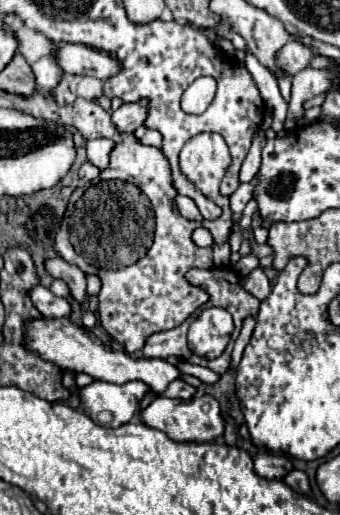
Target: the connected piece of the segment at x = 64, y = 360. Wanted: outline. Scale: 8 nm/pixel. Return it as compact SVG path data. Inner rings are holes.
M40 316L34 320L28 320L24 324L24 340L30 352L38 354L42 360L56 364L62 370L76 370L92 376L94 380L104 380L112 384L124 384L130 380L140 380L152 388L152 392L162 394L164 388L180 378L180 372L176 366L168 364L166 360L158 358L130 358L122 350L114 350L112 346L106 346L102 340L98 340L88 328L74 324L70 318L48 318Z

